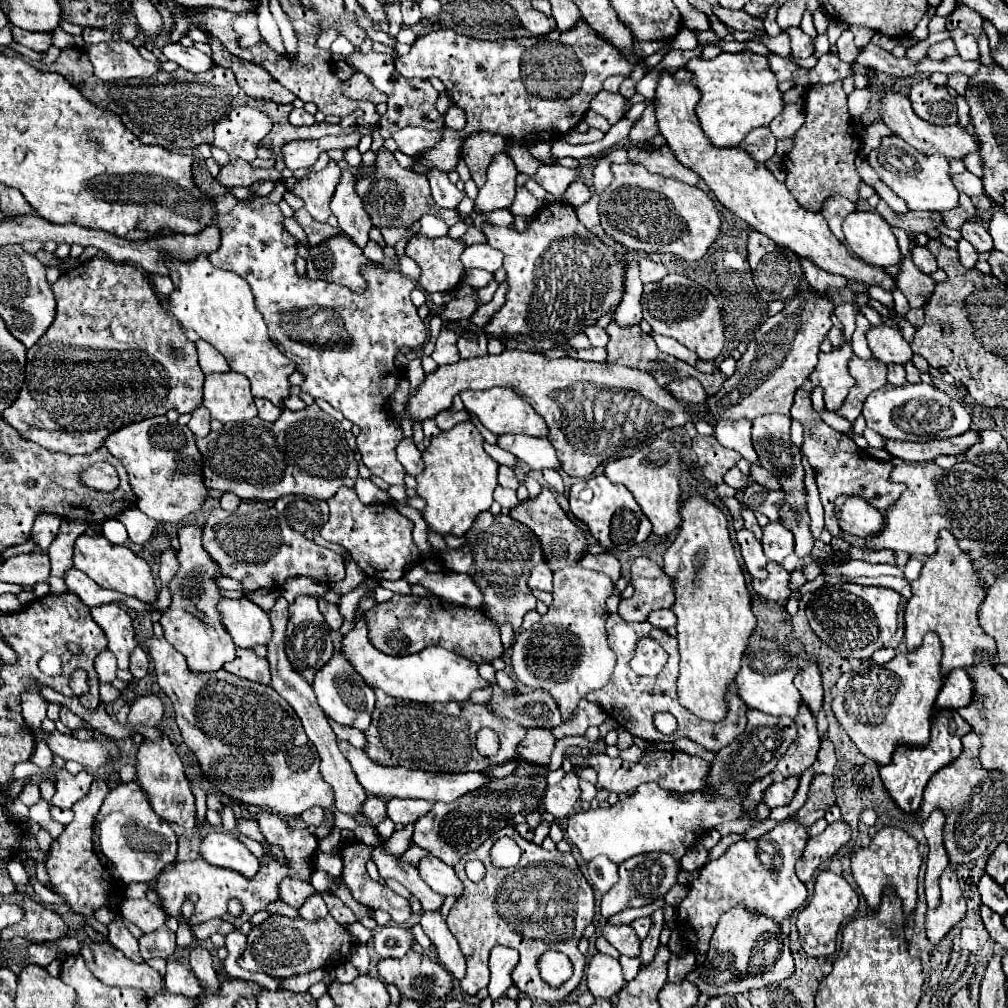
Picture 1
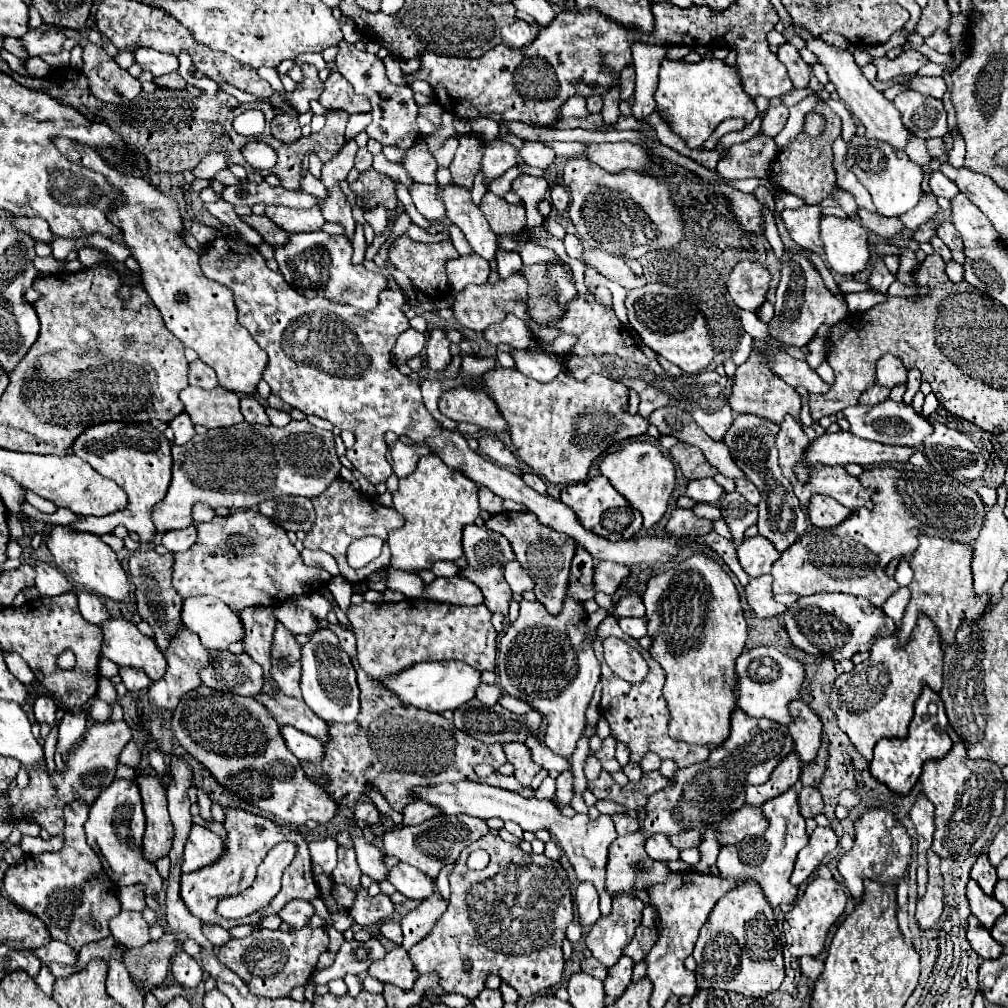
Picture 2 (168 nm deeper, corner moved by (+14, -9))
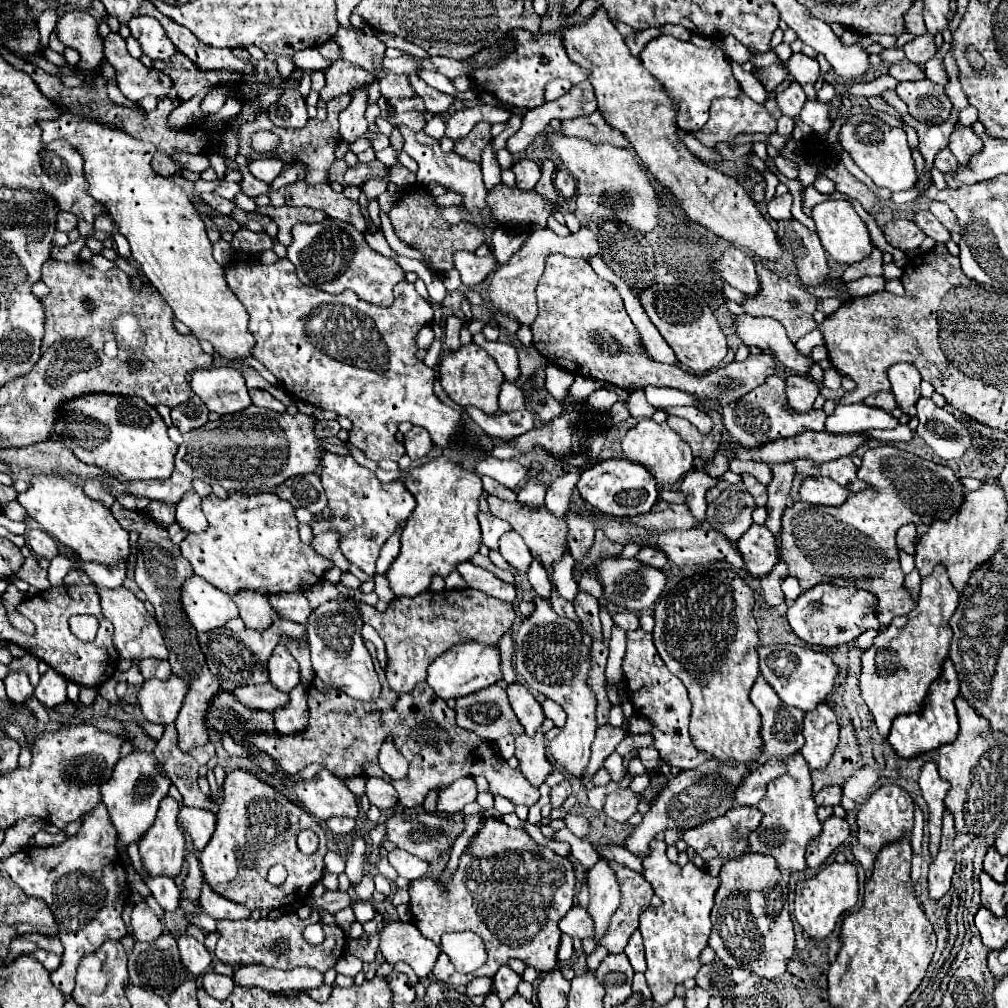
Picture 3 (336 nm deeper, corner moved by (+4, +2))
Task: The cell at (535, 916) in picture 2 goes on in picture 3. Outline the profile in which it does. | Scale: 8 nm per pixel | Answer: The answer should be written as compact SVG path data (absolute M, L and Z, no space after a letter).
M487 819L483 831L479 837L469 845L469 849L461 855L461 863L453 879L449 881L449 895L443 897L439 891L439 881L425 877L417 879L411 883L411 913L415 919L417 929L421 931L423 937L431 939L435 945L441 945L441 935L443 933L453 933L453 931L473 931L477 933L487 947L487 963L477 969L475 973L457 973L451 959L447 953L441 953L435 967L433 975L453 987L459 985L469 985L477 977L495 977L495 971L499 967L507 965L511 957L521 959L525 965L533 967L539 975L545 975L553 971L559 963L557 951L561 943L561 931L559 931L559 919L573 907L573 889L575 889L575 869L569 857L557 855L549 847L537 845L527 833L521 829L513 829L507 823L499 819Z

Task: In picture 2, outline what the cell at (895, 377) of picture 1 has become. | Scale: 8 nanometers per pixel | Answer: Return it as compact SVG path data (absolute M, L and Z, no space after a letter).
M873 386L873 388L869 388L869 390L859 398L859 404L877 406L877 404L881 404L883 400L889 398L889 392L891 392L891 390L885 390L885 388L881 388L881 386Z

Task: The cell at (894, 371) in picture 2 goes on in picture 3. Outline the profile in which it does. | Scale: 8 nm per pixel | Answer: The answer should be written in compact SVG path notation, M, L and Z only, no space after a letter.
M895 363L893 367L889 367L887 375L889 375L891 389L893 389L893 395L899 403L899 407L903 409L903 413L913 417L915 415L915 403L921 397L919 371L915 371L915 367L911 367L911 363Z

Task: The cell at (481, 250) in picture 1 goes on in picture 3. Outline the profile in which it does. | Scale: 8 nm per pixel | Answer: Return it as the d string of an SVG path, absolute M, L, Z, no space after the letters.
M459 251L453 255L455 261L455 269L461 275L461 281L465 287L475 287L479 283L483 283L487 279L487 275L495 269L497 261L493 255L487 257L477 257L475 253L467 253L467 251Z

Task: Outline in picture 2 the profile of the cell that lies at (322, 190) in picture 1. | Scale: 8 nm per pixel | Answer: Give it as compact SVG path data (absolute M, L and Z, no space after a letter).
M267 206L265 216L289 234L315 232L325 224L325 218L319 210L289 210L285 206Z

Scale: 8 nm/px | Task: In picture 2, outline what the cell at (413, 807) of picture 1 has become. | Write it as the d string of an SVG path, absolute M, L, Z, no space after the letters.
M413 800L405 810L403 810L403 824L405 826L413 826L413 824L421 824L429 818L435 818L439 816L439 808L435 808L433 804L429 802L423 802L423 800Z

